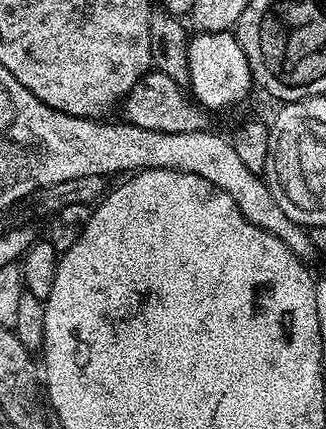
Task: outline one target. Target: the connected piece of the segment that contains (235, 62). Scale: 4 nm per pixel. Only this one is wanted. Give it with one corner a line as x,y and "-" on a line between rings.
232,32
197,33
189,39
188,88
198,105
206,110
225,109
241,101
254,88
253,72

